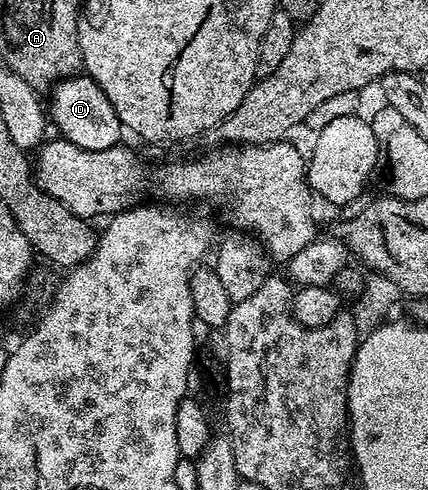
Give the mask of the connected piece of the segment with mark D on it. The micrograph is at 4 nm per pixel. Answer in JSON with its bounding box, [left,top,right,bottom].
[50,74,121,149]

